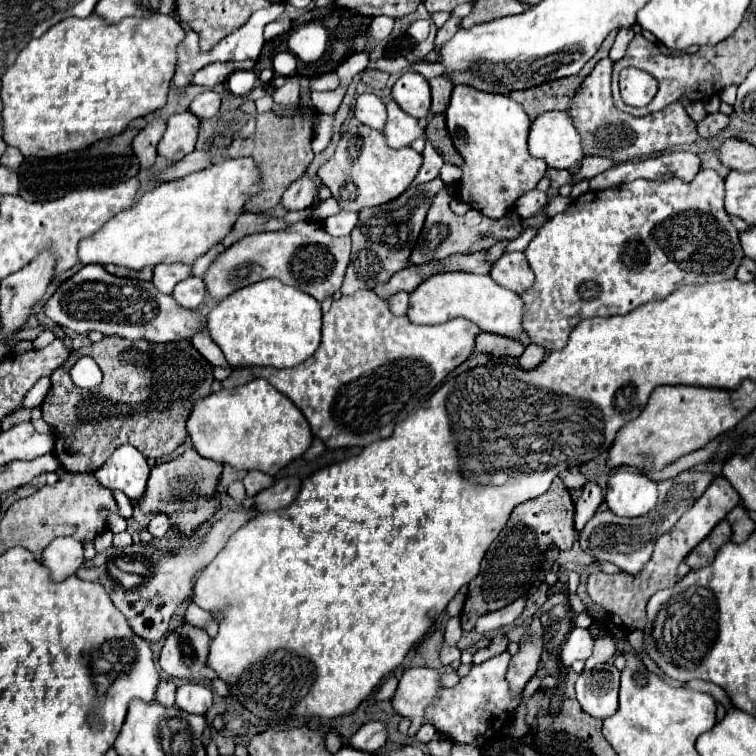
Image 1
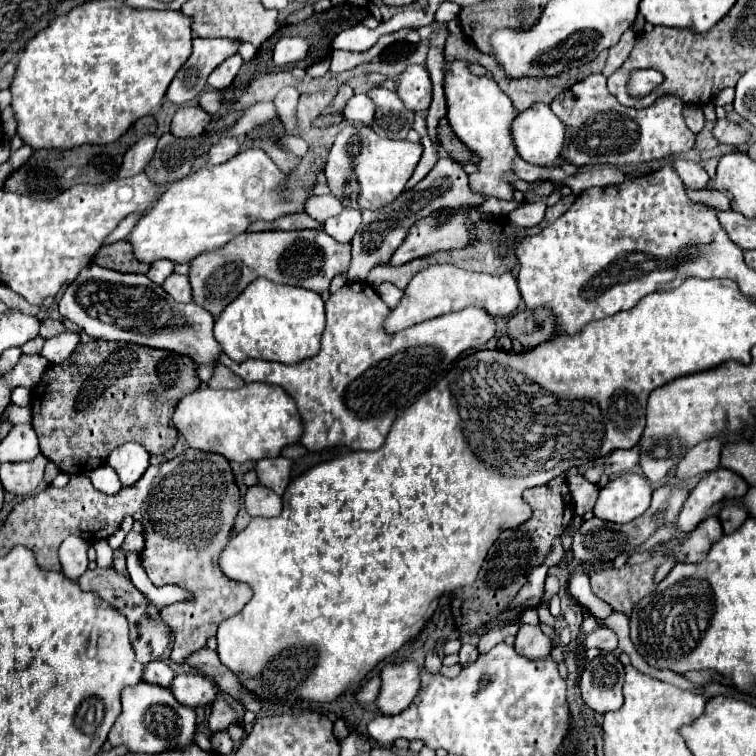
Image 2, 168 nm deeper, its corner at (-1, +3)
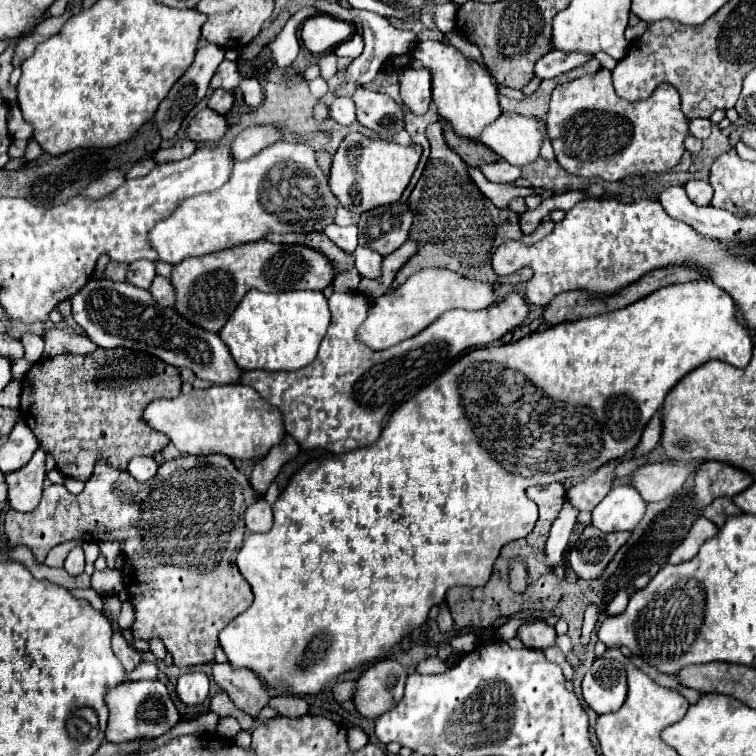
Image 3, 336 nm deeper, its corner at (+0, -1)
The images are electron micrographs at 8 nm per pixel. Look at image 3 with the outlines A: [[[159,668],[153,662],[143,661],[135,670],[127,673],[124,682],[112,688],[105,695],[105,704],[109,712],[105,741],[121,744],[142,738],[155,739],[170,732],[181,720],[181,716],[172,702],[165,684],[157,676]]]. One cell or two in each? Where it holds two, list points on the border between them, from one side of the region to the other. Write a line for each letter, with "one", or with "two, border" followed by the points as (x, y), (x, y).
A: two, border (126, 678), (129, 680), (156, 679)

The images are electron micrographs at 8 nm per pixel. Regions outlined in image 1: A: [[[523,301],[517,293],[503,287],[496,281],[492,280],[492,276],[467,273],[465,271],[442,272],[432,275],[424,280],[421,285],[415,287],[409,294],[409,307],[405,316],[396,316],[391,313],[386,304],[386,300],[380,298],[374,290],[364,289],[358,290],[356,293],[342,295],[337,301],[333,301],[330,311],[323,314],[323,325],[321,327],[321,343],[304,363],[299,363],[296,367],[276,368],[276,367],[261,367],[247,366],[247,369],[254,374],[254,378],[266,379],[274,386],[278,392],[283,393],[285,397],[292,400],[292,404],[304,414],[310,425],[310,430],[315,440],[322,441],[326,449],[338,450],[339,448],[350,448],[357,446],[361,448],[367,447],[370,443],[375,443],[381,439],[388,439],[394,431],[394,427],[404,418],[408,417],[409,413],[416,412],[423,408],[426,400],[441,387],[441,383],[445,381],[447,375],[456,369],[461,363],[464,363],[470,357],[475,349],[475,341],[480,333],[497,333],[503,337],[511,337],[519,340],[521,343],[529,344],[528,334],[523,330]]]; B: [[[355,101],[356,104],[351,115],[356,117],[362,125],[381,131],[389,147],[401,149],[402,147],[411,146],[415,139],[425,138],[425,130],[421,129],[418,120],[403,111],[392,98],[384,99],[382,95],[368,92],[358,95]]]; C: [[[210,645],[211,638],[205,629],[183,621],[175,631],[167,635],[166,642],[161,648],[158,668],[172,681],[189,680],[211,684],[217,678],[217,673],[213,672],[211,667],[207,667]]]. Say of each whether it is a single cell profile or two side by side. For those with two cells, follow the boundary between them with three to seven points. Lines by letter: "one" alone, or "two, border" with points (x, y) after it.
A: two, border (405, 315), (410, 321), (424, 325), (464, 316), (482, 332)
B: two, border (385, 99), (386, 119), (381, 130)
C: one

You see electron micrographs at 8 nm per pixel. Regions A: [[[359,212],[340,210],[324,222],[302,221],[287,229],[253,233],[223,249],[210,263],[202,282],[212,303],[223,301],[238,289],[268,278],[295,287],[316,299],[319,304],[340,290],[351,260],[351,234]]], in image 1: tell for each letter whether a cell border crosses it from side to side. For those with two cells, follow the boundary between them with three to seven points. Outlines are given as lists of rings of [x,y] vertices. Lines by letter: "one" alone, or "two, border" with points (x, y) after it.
A: two, border (323, 222), (323, 228), (330, 234), (334, 236), (350, 236)

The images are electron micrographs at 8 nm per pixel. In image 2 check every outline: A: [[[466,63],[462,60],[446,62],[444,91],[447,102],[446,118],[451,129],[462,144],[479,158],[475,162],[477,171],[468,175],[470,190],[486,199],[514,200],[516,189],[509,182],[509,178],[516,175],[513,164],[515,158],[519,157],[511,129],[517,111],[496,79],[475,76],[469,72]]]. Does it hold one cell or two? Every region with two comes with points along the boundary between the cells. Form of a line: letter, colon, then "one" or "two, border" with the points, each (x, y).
A: one

